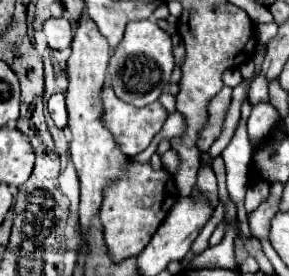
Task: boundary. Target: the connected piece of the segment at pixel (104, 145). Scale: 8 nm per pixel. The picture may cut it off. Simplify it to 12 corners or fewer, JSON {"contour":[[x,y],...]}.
{"contour":[[83,16],[67,62],[69,154],[87,232],[127,156],[103,124],[111,48]]}

